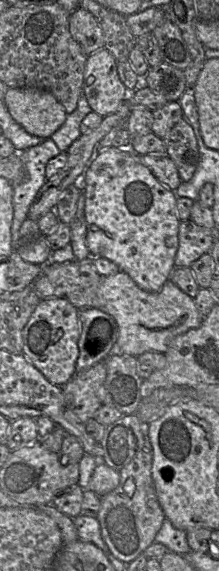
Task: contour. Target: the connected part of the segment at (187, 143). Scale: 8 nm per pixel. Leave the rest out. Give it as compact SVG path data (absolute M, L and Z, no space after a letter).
M182 118L162 139L166 145L166 153L175 163L181 181L188 182L199 163L198 143L192 126Z

